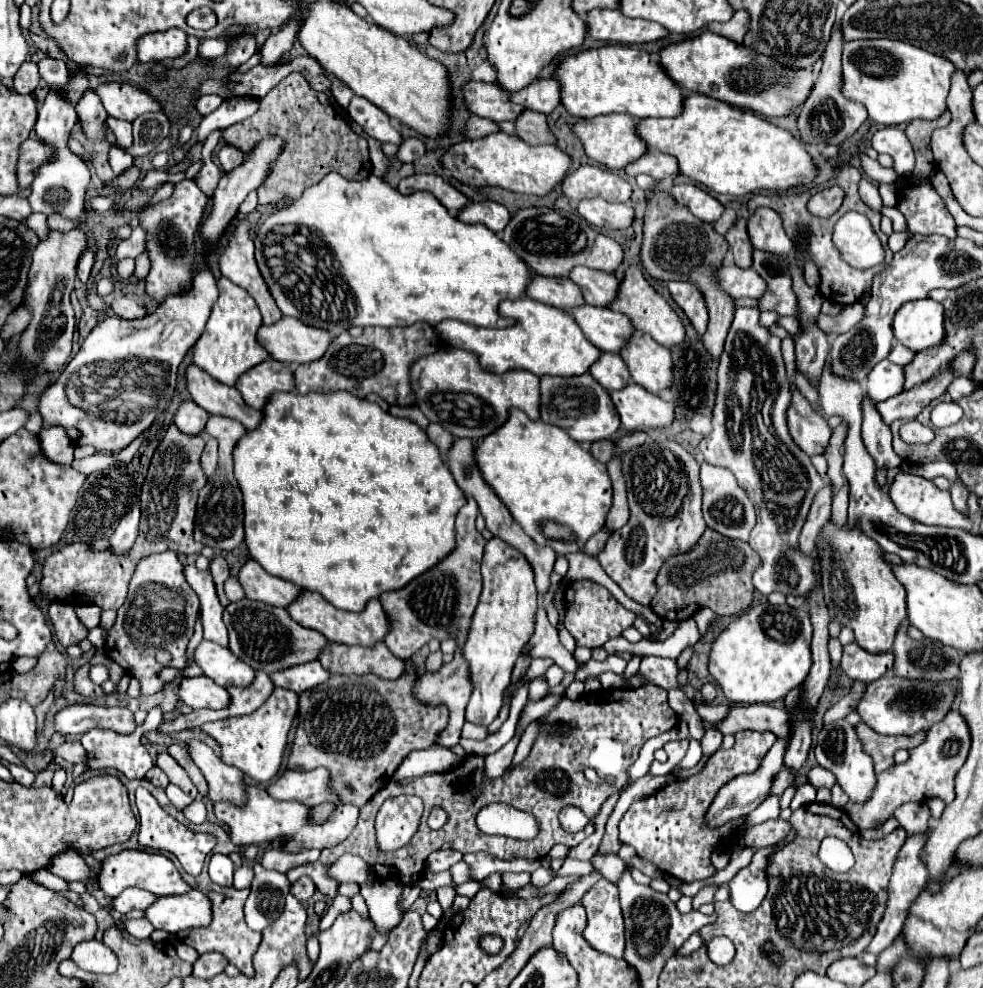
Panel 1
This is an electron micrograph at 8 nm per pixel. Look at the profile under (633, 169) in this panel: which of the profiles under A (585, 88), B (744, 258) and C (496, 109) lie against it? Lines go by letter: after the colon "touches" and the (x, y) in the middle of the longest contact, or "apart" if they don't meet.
A: apart
B: apart
C: apart

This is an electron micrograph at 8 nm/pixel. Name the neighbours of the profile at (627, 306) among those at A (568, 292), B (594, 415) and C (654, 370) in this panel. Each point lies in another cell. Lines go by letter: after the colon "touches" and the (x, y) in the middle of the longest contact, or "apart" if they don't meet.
A: apart
B: apart
C: touches (652, 338)

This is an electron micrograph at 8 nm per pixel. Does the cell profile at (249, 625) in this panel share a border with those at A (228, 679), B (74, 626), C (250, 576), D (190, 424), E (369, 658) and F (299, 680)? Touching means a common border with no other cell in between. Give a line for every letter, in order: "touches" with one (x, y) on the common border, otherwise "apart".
A: touches (241, 659)
B: apart
C: touches (265, 603)
D: apart
E: touches (320, 650)
F: touches (293, 665)

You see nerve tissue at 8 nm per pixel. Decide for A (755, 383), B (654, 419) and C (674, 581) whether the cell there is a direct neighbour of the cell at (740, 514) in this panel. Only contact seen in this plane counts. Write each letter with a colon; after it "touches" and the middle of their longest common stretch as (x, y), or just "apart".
A: touches (742, 487)
B: apart
C: touches (726, 535)

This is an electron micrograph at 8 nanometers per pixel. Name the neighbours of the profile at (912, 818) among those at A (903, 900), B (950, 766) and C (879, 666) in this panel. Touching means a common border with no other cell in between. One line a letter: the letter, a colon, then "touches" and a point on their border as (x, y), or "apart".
A: touches (916, 834)
B: touches (905, 803)
C: apart

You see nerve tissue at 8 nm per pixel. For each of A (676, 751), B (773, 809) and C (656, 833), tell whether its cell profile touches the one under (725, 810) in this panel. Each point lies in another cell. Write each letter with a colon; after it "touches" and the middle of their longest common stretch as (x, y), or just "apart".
A: apart
B: touches (759, 805)
C: touches (724, 784)

